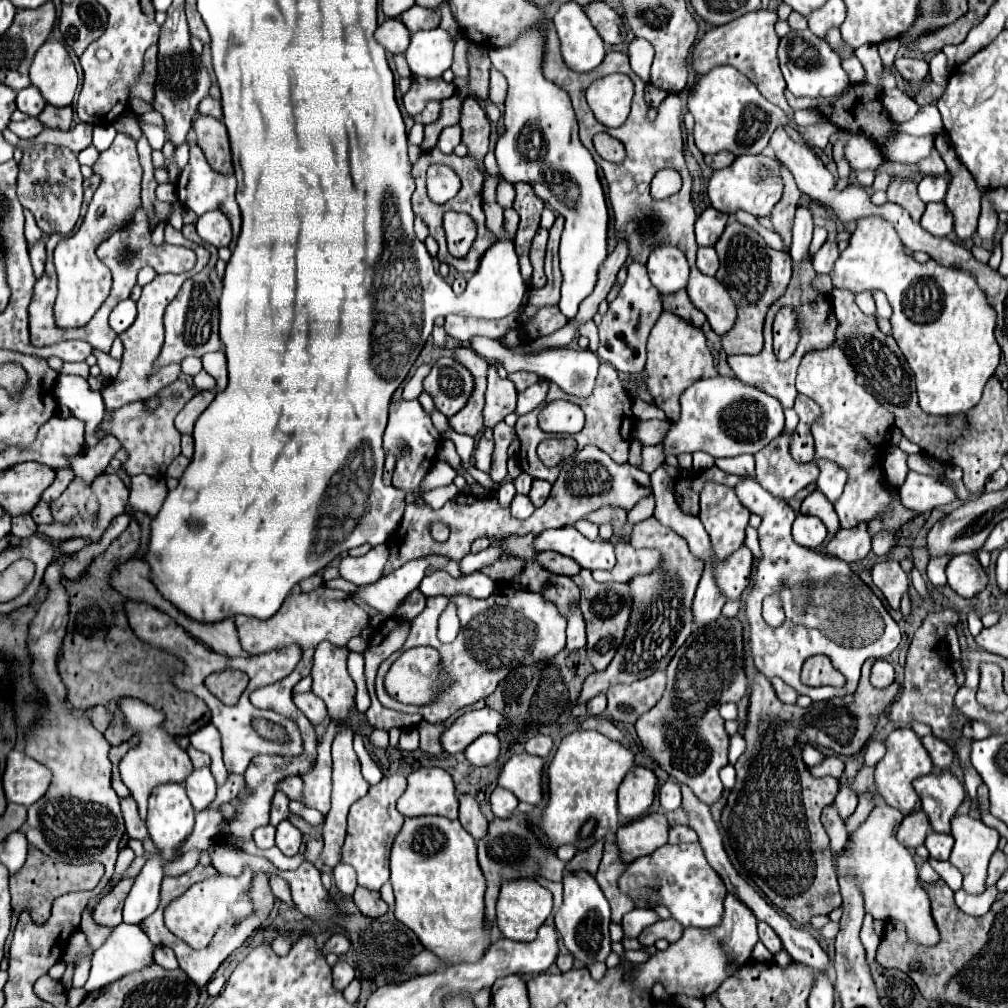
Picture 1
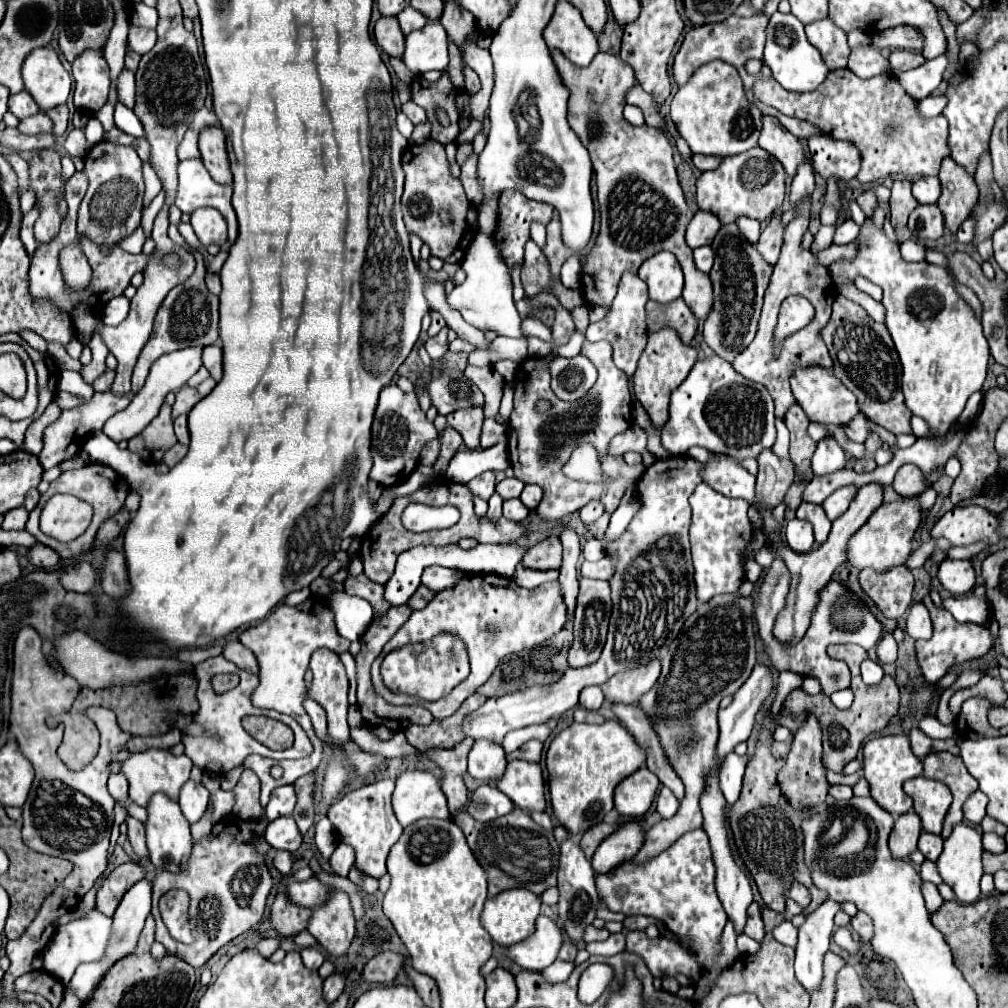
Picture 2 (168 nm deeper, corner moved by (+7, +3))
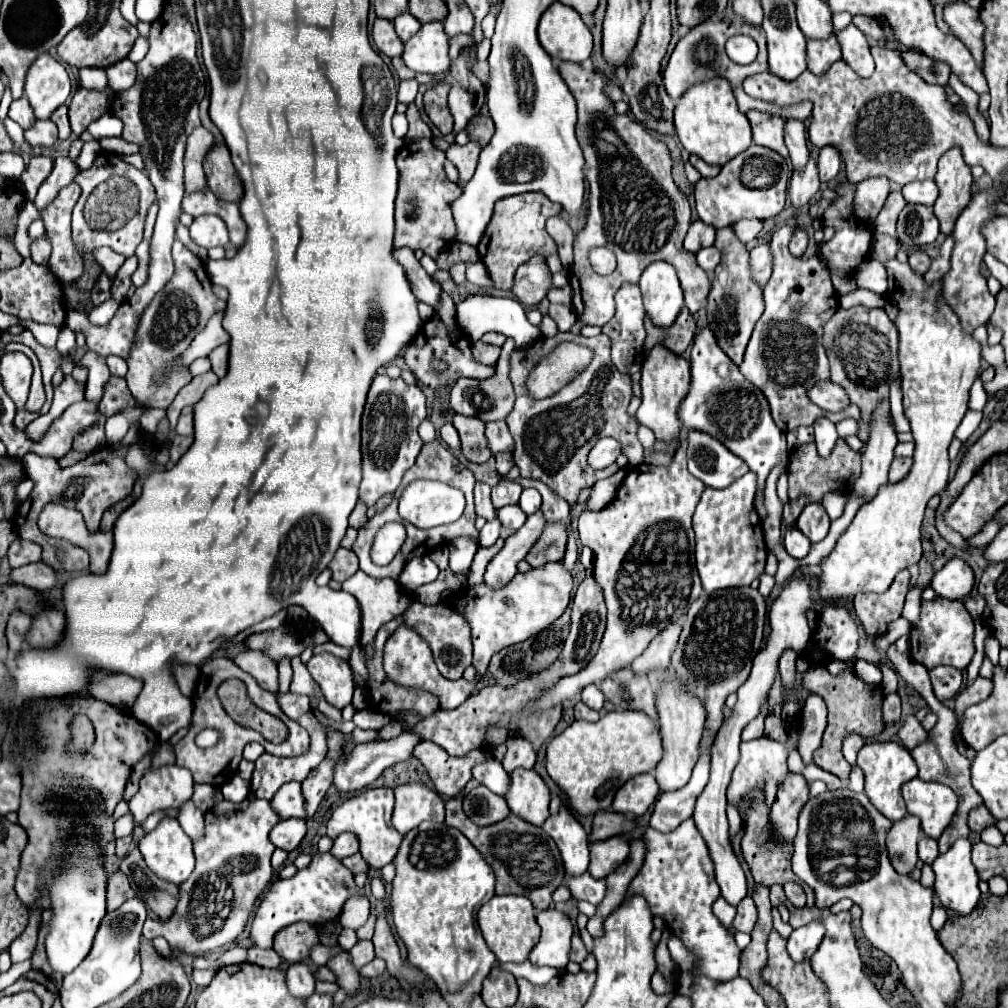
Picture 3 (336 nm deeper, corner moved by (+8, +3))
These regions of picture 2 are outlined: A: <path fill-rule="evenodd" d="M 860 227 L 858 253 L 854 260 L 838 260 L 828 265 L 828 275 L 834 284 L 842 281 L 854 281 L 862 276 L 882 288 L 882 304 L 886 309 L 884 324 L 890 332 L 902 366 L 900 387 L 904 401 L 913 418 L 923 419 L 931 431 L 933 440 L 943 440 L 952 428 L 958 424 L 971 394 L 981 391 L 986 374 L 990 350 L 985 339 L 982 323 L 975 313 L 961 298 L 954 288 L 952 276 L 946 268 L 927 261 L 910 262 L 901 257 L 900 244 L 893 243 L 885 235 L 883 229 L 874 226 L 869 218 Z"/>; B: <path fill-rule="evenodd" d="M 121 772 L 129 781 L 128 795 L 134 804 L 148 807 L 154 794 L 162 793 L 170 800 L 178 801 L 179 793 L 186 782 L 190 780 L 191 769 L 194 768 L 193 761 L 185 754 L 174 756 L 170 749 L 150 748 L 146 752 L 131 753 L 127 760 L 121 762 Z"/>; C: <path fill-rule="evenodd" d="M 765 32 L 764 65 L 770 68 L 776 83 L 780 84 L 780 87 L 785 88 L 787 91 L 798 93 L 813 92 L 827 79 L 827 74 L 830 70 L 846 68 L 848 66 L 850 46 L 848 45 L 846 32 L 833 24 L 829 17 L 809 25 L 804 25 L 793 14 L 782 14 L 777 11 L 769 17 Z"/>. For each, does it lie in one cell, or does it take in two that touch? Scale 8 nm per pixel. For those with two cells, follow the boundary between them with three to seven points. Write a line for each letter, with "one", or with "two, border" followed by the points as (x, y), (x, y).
A: one
B: one
C: two, border (804, 25), (803, 30), (806, 39), (819, 52), (822, 61), (829, 70)

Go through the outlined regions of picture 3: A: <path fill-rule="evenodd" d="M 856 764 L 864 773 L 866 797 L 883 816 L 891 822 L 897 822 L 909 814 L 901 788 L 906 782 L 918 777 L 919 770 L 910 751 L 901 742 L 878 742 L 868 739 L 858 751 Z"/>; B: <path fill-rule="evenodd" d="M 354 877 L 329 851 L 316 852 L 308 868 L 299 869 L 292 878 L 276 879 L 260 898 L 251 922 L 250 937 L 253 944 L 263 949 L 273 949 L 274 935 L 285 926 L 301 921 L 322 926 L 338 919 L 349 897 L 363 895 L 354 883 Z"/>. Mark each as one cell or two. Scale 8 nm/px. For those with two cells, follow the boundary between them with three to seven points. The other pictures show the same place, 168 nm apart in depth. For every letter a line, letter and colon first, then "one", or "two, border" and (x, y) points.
A: one
B: one

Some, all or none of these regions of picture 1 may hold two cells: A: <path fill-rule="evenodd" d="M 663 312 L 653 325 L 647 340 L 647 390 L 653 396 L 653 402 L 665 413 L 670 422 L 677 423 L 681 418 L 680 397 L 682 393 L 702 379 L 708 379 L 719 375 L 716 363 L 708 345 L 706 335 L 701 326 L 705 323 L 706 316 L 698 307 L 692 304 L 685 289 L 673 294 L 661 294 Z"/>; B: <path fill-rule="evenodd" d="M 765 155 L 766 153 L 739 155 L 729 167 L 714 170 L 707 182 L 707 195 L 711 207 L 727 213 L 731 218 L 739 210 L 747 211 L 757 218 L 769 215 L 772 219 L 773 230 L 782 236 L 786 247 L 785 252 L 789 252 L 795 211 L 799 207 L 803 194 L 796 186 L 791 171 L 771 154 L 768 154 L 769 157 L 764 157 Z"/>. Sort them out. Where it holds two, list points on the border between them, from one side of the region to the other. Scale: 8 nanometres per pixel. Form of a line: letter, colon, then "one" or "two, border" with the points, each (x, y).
A: two, border (663, 310), (670, 310), (679, 317), (700, 327)
B: two, border (779, 162), (779, 175), (783, 186), (781, 196), (773, 205), (769, 214)

